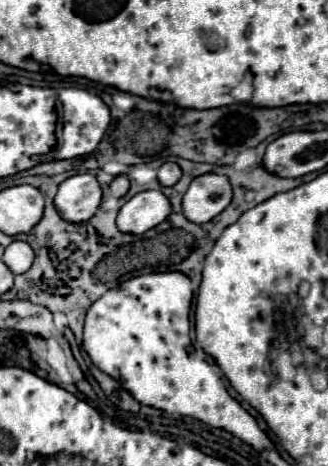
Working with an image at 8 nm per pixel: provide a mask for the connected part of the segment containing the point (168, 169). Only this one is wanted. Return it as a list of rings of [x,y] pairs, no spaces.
[[[166,162],[158,168],[158,180],[162,186],[174,186],[180,180],[180,176],[182,176],[182,170],[174,162]]]

